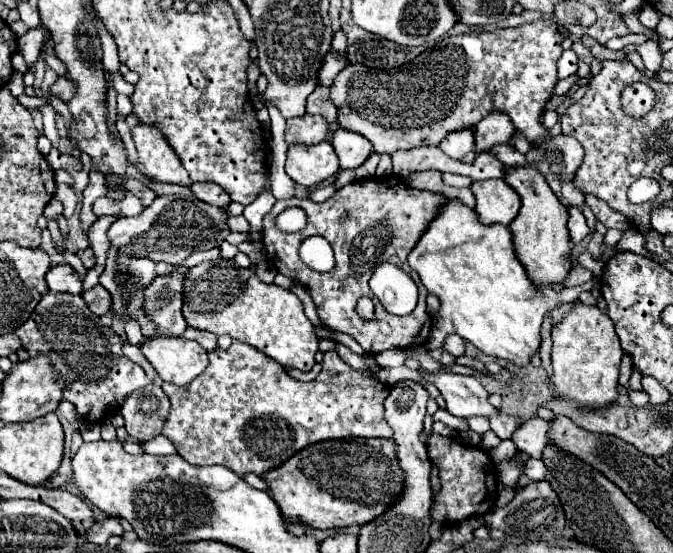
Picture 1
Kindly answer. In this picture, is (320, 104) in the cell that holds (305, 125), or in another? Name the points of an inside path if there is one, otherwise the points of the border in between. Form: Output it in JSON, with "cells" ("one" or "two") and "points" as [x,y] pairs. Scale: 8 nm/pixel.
{"cells":"two","points":[[307,113],[311,115],[317,115],[317,117],[325,118],[325,121],[327,122],[329,128],[329,134],[327,135],[327,139]]}

